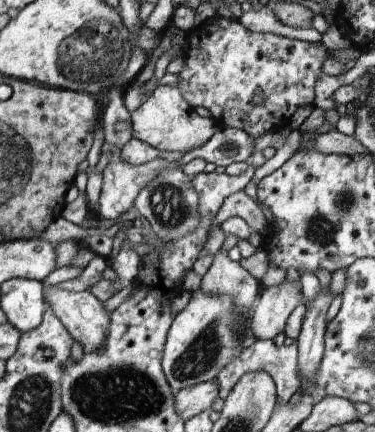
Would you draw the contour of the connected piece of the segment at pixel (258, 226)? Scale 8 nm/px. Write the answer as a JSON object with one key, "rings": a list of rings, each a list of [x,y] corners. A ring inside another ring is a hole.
{"rings":[[[243,189],[232,193],[223,202],[222,210],[219,210],[215,216],[212,227],[215,224],[220,224],[221,226],[225,220],[232,216],[239,216],[249,225],[251,230],[259,234],[269,226],[265,214],[263,214],[263,208],[253,198],[250,198]]]}

